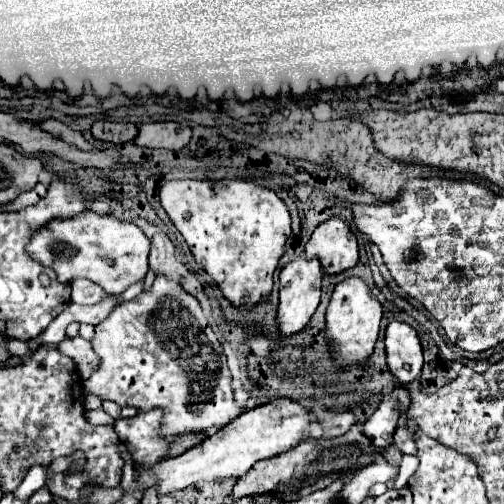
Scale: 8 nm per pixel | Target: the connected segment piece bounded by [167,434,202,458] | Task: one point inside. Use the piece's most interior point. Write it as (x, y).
(187, 442)

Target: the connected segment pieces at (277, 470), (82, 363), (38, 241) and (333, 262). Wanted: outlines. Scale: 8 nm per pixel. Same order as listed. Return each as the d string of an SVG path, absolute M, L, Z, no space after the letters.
M359 424L353 426L345 436L331 438L331 440L313 440L313 442L301 442L299 446L291 448L289 452L283 452L279 460L275 462L257 462L245 476L241 476L233 488L231 498L257 498L267 492L275 492L281 500L299 500L303 496L309 496L315 490L327 488L329 482L335 482L341 478L341 472L353 472L361 466L371 464L375 458L375 448L371 440L361 432Z
M81 336L73 340L65 338L59 344L59 350L77 364L77 370L81 372L83 380L87 380L93 374L93 370L99 368L99 356L93 352L93 346L87 340L83 340Z
M85 210L75 218L55 218L41 226L29 240L27 252L33 260L55 270L61 282L75 278L89 278L99 284L107 294L121 294L131 284L145 278L149 266L149 238L133 222L117 220L113 216L101 216Z
M329 218L313 232L305 258L317 258L325 274L339 274L359 262L357 238L341 218Z

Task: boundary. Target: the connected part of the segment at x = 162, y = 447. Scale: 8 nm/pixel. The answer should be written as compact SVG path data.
M161 410L137 414L129 420L117 420L115 432L127 444L133 454L133 462L137 466L153 466L153 462L165 460L163 454L169 450L173 442L167 442L159 436L161 426Z

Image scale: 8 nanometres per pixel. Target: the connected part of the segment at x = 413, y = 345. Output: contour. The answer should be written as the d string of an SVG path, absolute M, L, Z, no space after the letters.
M397 320L391 322L387 326L385 348L387 348L387 366L401 384L409 384L421 376L423 350L411 326Z

